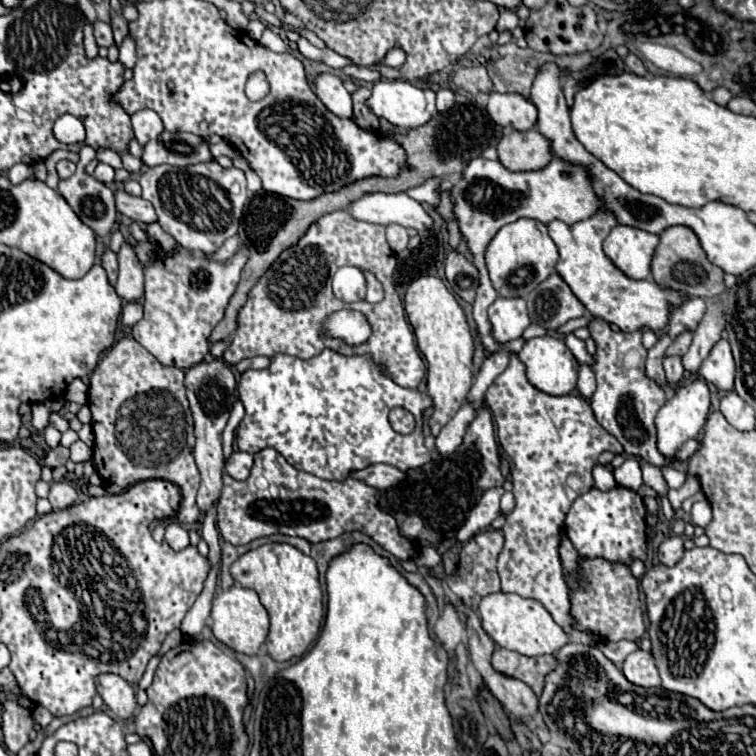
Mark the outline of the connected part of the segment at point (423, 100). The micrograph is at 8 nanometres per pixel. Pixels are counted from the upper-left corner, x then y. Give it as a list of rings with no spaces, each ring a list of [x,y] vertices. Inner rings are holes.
[[[382,78],[374,82],[366,106],[374,116],[388,120],[400,130],[408,130],[418,128],[432,118],[436,112],[434,98],[434,92],[420,90],[410,82]]]

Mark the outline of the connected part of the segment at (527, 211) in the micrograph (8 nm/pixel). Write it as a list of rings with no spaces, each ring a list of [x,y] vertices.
[[[474,158],[470,160],[470,166],[462,170],[462,178],[454,182],[454,186],[450,188],[450,198],[462,238],[472,254],[472,264],[478,268],[480,274],[476,300],[474,300],[474,320],[482,334],[482,344],[490,352],[494,352],[500,346],[494,342],[490,334],[486,310],[498,298],[498,294],[490,284],[486,262],[484,262],[484,254],[486,254],[486,246],[490,244],[490,238],[494,238],[494,234],[498,234],[502,226],[516,222],[518,218],[532,218],[544,224],[548,224],[550,220],[562,220],[566,224],[574,224],[590,218],[598,210],[600,202],[592,192],[588,172],[582,166],[574,166],[558,158],[552,158],[548,166],[534,172],[510,172],[500,162]]]

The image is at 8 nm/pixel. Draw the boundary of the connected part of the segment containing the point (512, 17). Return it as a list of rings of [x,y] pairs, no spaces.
[[[502,10],[500,20],[496,24],[496,30],[498,32],[502,32],[502,30],[514,30],[516,26],[518,26],[518,16],[512,10]]]

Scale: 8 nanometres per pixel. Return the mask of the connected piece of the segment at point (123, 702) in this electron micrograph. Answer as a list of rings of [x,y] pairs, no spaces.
[[[100,674],[96,678],[96,692],[102,696],[104,704],[120,718],[126,720],[134,716],[136,696],[132,686],[118,674]]]

